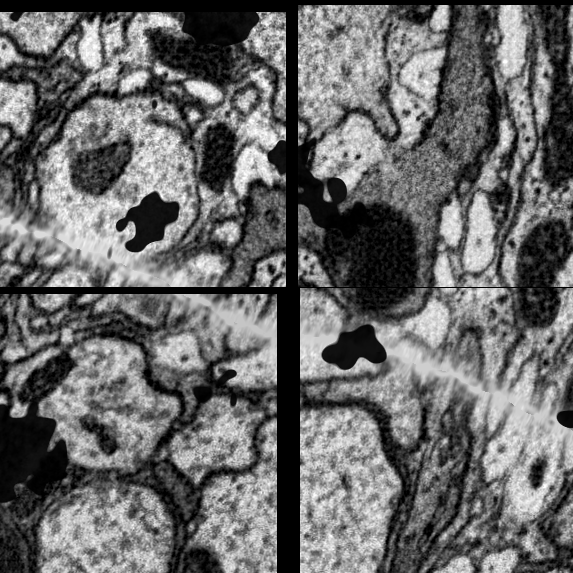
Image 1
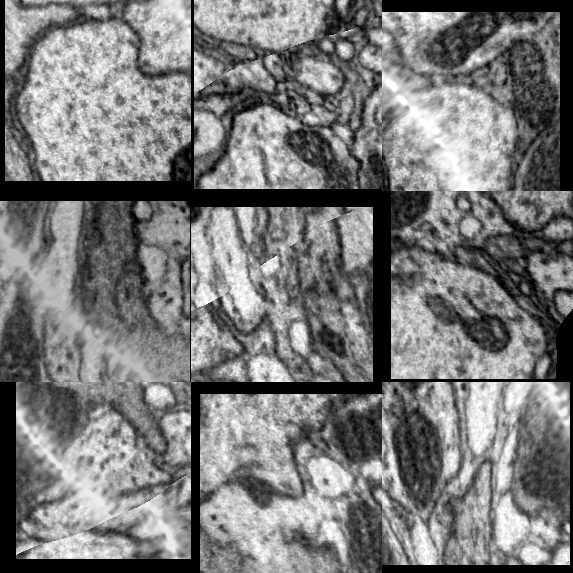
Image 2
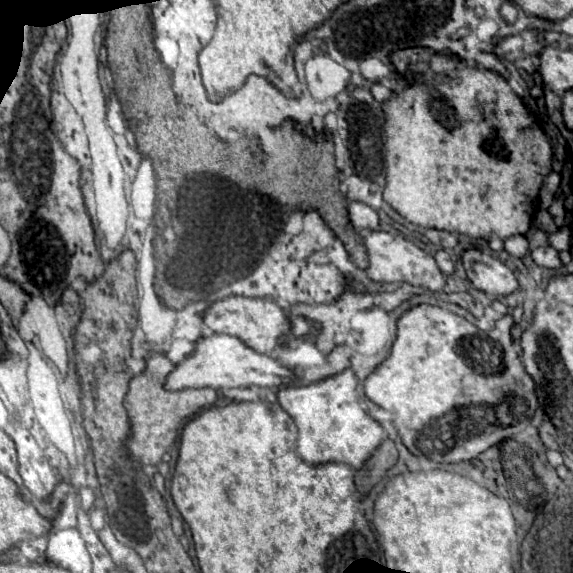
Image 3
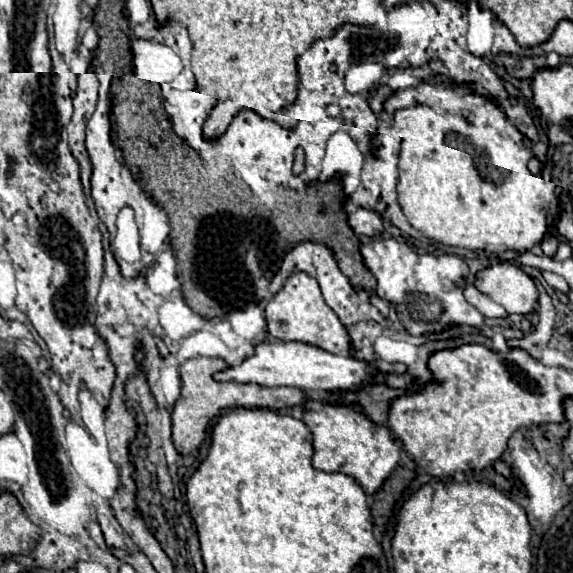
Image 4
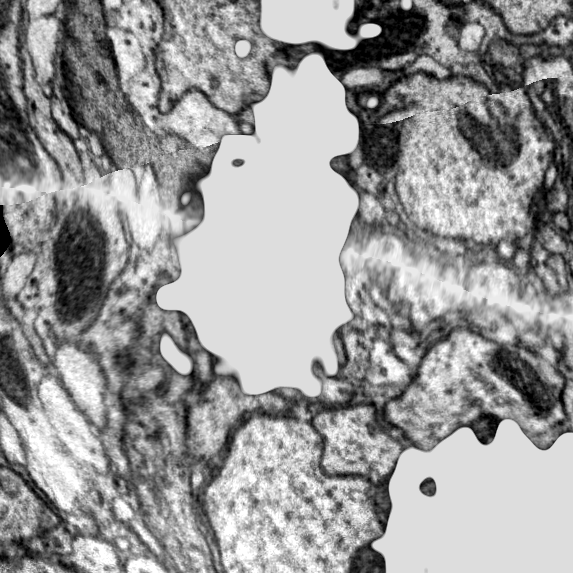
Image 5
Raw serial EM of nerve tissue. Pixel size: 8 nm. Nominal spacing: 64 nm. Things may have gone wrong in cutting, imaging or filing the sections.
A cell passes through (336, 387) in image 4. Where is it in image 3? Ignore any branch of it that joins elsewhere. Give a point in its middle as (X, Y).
(222, 361)

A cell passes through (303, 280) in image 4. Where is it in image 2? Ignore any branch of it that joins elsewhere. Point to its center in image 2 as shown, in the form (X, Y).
(78, 520)

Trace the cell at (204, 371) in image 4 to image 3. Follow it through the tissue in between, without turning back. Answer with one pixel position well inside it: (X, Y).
(156, 415)

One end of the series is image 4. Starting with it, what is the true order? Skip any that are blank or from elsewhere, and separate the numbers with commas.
4, 1, 5, 2, 3

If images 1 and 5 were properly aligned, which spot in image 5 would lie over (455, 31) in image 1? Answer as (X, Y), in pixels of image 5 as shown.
(96, 10)

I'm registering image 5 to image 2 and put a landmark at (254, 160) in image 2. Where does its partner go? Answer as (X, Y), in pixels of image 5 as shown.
(443, 381)

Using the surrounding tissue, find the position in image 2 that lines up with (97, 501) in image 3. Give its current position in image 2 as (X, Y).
(297, 320)

